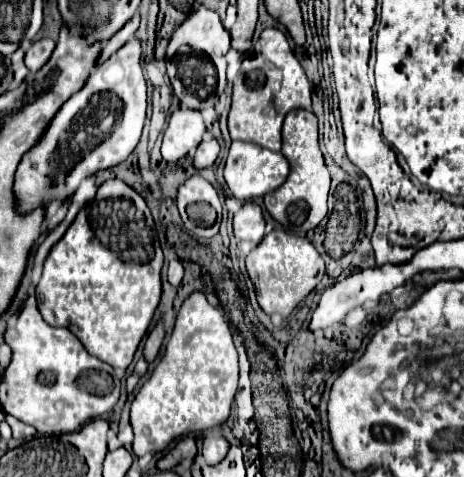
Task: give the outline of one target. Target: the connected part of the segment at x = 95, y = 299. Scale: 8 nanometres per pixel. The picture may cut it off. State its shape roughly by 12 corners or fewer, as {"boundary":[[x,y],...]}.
{"boundary":[[105,180],[51,248],[45,322],[113,368],[161,300],[143,196]]}

